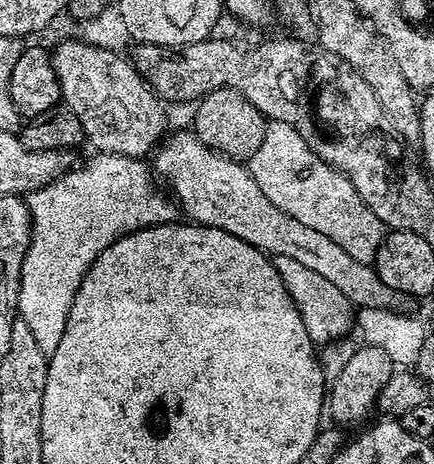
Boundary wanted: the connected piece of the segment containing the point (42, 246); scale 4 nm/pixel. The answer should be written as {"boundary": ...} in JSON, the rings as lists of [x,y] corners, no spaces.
{"boundary":[[[95,152],[93,156],[87,165],[79,164],[71,168],[69,173],[63,173],[53,183],[37,189],[28,197],[32,232],[30,246],[22,264],[18,315],[24,323],[28,323],[28,331],[32,331],[40,351],[48,355],[54,353],[56,347],[60,347],[60,339],[64,335],[64,327],[72,303],[76,299],[76,291],[95,259],[124,235],[153,225],[168,225],[175,220],[175,202],[170,199],[166,201],[162,195],[163,190],[154,186],[155,178],[145,160],[121,157],[115,153]]]}

